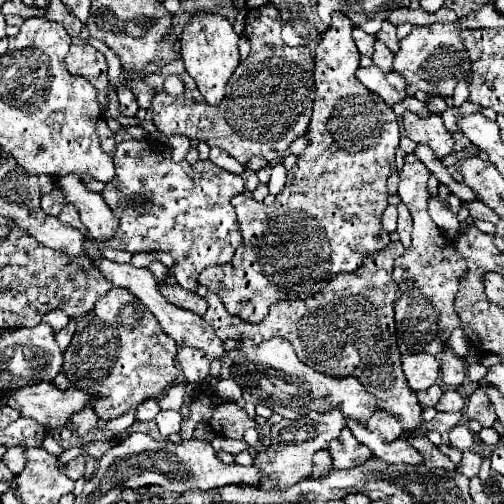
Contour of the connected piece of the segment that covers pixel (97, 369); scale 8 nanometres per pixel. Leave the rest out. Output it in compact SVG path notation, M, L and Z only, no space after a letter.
M112 288L102 300L96 302L90 314L80 318L76 334L64 352L64 374L74 388L84 390L92 396L92 410L100 420L108 422L148 398L160 398L176 382L180 370L176 352L176 342L162 332L158 320L150 314L150 310L146 310L146 306L142 306L142 302L138 302L128 290Z

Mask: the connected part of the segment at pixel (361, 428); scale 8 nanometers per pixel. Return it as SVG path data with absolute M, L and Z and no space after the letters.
M346 418L346 426L350 428L350 432L354 434L354 438L360 444L368 446L376 458L380 458L388 464L398 464L398 462L420 464L422 462L422 456L404 438L396 438L394 442L386 442L378 432L370 432L364 424L354 422L352 418Z

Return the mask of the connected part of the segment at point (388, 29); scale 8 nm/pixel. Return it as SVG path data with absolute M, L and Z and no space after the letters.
M384 22L384 24L382 24L382 30L376 34L376 38L382 40L394 54L398 52L400 40L398 40L398 36L396 36L396 26L394 26L392 22Z

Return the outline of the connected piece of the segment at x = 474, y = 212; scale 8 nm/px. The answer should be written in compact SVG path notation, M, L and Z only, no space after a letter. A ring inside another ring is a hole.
M474 200L474 202L464 202L464 204L466 204L468 212L470 212L470 218L474 218L474 220L486 220L486 222L492 222L492 224L498 222L496 212L494 212L492 208L488 208L486 204L482 204L482 202L478 202L478 200Z

